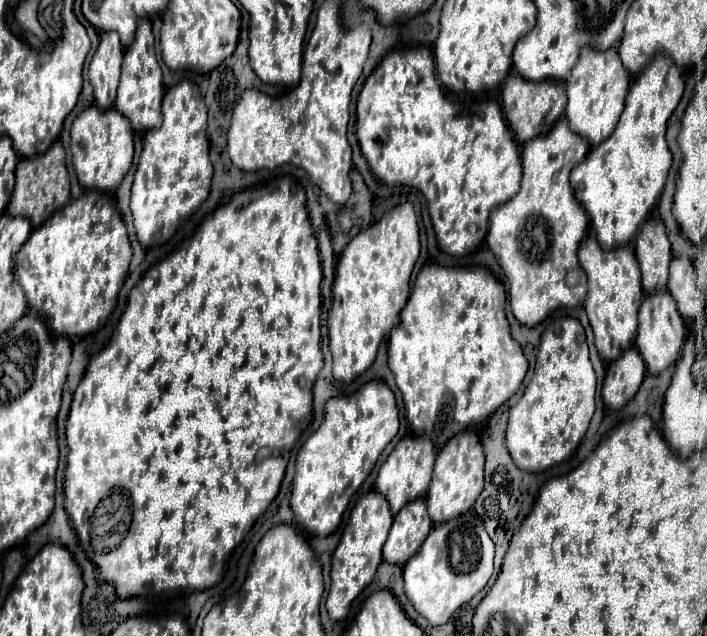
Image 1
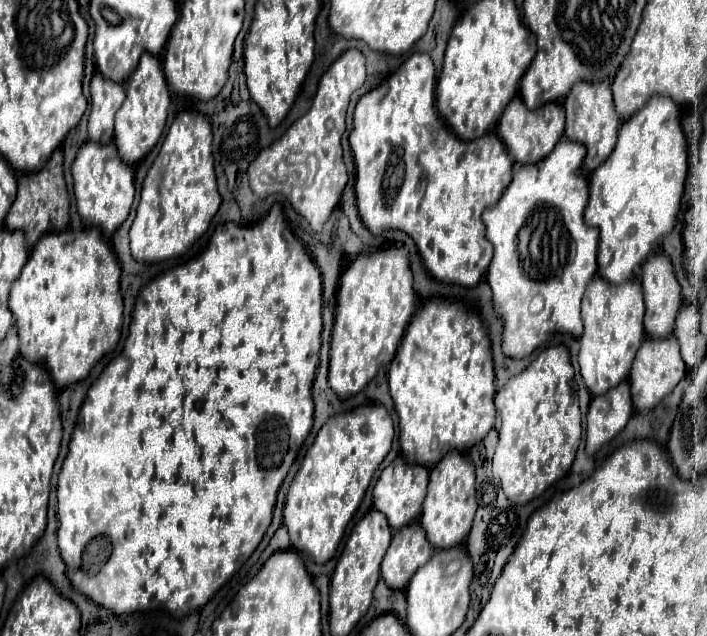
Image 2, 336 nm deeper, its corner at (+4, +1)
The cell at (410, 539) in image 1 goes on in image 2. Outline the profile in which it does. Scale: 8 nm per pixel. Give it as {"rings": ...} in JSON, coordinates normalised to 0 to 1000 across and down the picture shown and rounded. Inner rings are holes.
{"rings":[[[591,822],[563,832],[540,882],[540,910],[554,926],[571,926],[580,907],[611,876],[611,869],[614,863]]]}

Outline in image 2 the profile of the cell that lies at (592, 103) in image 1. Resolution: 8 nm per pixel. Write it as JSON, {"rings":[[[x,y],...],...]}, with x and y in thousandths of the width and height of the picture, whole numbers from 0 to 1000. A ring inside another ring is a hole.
{"rings":[[[818,127],[803,153],[798,156],[798,171],[801,171],[801,206],[798,212],[809,222],[823,225],[832,241],[829,241],[829,259],[826,269],[837,272],[863,241],[866,231],[871,228],[871,212],[874,212],[874,200],[877,200],[877,184],[868,175],[868,162],[866,162],[866,143],[863,143],[863,127]]]}

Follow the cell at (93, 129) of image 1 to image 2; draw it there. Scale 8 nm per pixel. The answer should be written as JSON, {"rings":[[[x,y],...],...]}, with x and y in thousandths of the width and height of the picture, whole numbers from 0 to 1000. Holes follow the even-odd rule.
{"rings":[[[122,222],[113,231],[107,253],[102,259],[102,278],[105,278],[105,310],[107,310],[110,335],[119,344],[119,351],[130,357],[141,357],[147,369],[158,369],[181,341],[181,332],[190,316],[187,272],[181,259],[170,250],[164,228]]]}

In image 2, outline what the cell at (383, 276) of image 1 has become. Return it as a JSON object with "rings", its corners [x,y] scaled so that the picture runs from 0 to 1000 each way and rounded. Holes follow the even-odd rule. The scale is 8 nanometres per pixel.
{"rings":[[[569,385],[546,388],[532,398],[509,398],[489,420],[475,467],[464,583],[467,608],[481,627],[509,618],[535,580],[554,568],[583,498],[586,476],[588,464],[583,454],[580,407]]]}

